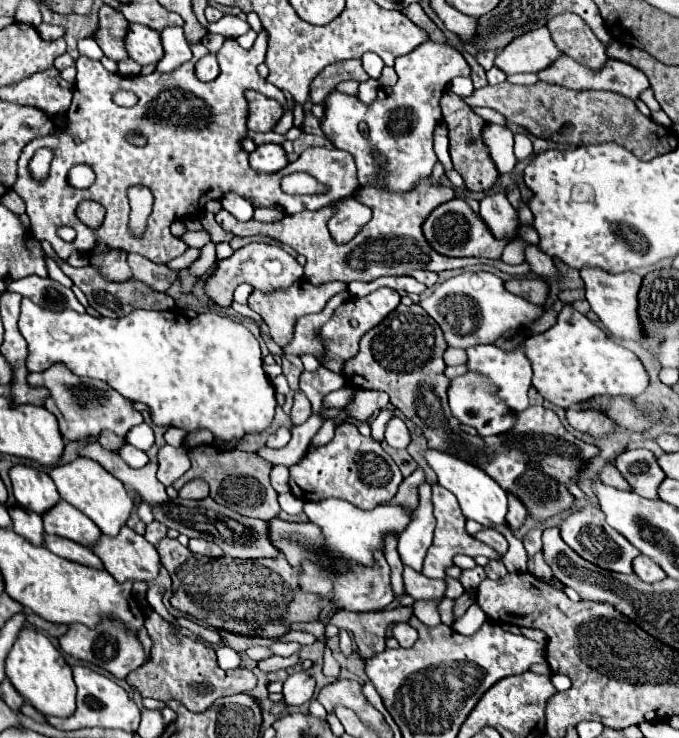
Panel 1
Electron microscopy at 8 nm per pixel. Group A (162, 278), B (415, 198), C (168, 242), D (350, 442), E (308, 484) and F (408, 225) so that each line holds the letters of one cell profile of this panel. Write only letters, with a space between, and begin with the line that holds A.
A
B F
C
D E

